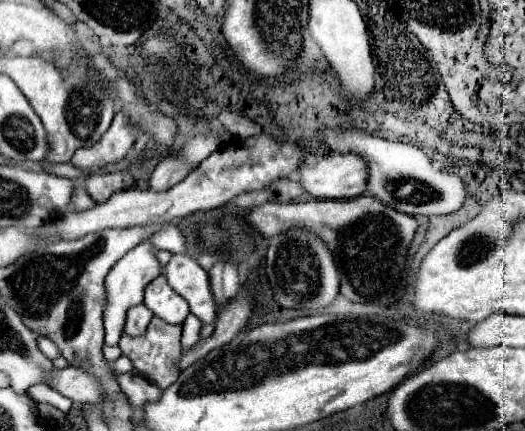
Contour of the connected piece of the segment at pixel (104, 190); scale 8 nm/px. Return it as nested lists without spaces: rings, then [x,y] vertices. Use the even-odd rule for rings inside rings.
[[[129,172],[115,174],[89,174],[85,178],[85,188],[95,202],[105,202],[113,192],[127,190],[135,184],[135,178]]]

